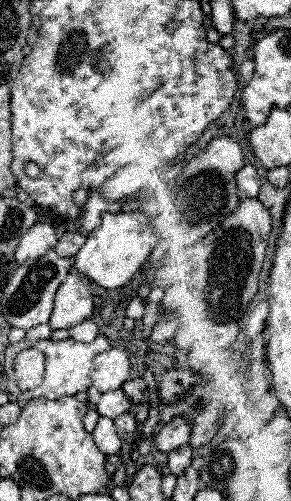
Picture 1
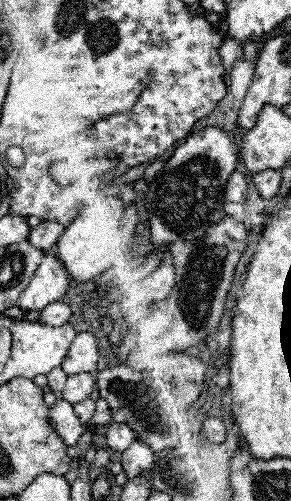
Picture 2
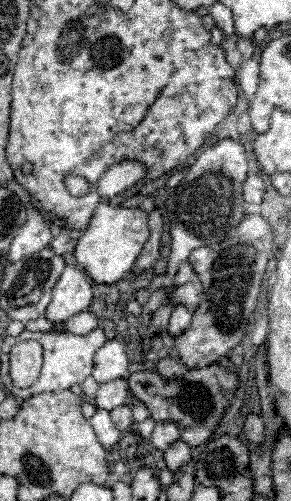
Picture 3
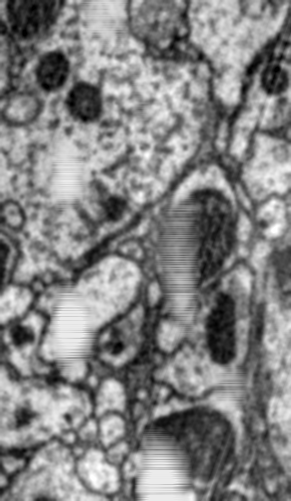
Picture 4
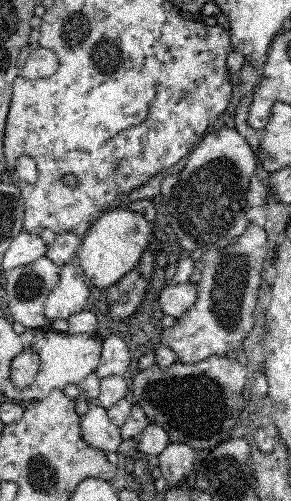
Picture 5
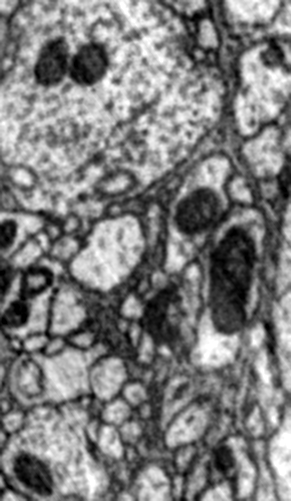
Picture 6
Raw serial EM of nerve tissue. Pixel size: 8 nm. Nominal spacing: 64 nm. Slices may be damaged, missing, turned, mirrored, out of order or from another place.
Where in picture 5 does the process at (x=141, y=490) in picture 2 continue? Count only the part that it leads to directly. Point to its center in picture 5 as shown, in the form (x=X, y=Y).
(x=178, y=499)

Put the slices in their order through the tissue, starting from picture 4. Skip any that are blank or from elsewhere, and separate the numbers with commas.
4, 5, 2, 3, 1, 6

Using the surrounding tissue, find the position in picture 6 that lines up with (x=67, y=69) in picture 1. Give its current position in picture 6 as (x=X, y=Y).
(x=49, y=78)

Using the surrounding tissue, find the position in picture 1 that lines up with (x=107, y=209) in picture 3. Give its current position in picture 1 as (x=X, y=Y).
(x=110, y=216)

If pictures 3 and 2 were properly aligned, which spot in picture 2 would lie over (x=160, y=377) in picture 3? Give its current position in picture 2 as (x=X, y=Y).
(x=129, y=376)

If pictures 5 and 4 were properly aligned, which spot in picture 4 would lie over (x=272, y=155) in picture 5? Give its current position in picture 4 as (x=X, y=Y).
(x=256, y=187)

